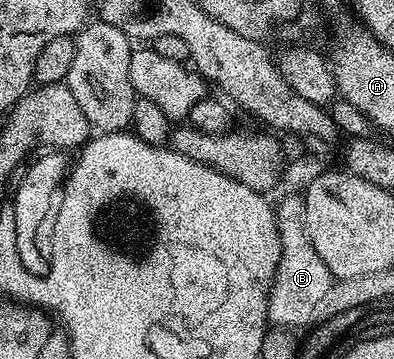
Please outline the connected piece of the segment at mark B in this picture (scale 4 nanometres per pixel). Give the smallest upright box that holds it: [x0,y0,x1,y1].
[267,196,333,331]

